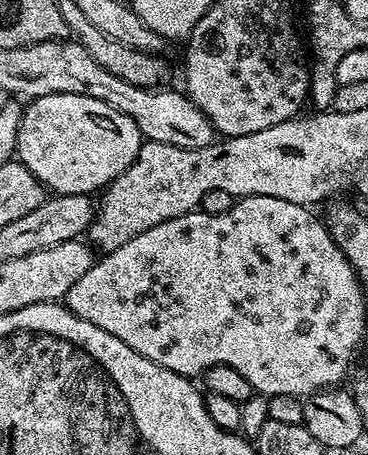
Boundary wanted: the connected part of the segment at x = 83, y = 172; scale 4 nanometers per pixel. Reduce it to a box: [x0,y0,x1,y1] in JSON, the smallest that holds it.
[16,94,142,194]

